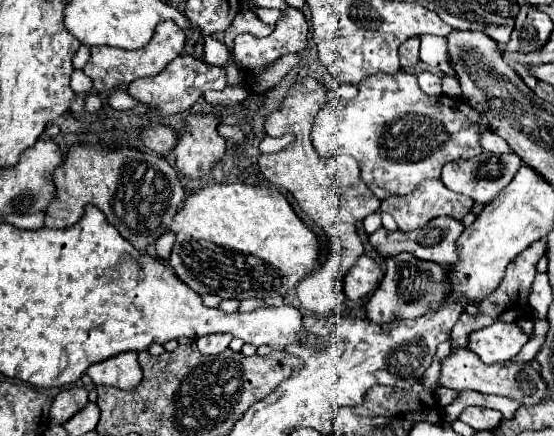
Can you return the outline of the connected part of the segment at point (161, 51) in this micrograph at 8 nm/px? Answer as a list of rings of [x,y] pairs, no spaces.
[[[163,21],[161,25],[157,25],[153,39],[141,49],[125,51],[117,47],[91,47],[91,59],[83,71],[93,79],[97,93],[109,93],[117,87],[129,85],[137,77],[145,77],[145,75],[149,77],[161,73],[175,57],[181,55],[183,47],[185,47],[185,33],[181,31],[181,27],[173,21]]]

